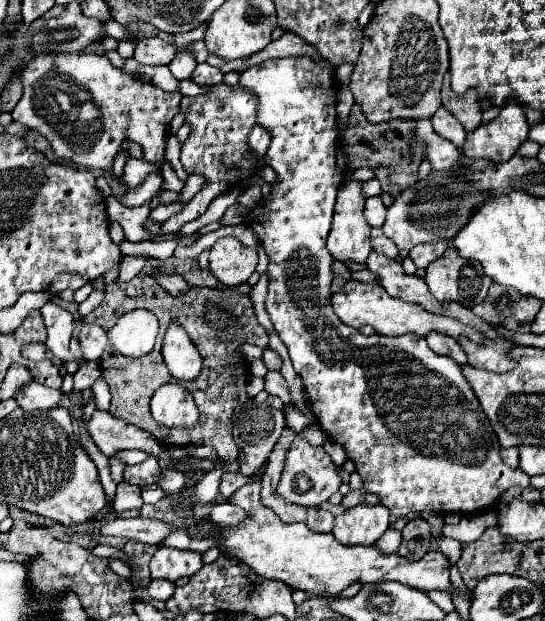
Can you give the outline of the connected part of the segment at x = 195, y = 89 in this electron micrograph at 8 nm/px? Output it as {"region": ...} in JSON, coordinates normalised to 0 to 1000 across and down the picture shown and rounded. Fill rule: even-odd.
{"region":[[[347,127],[332,134],[332,150],[347,153],[347,156],[361,156],[361,153],[372,153],[372,150],[383,150],[383,147],[387,147],[387,140],[369,140],[369,137],[361,137]]]}

